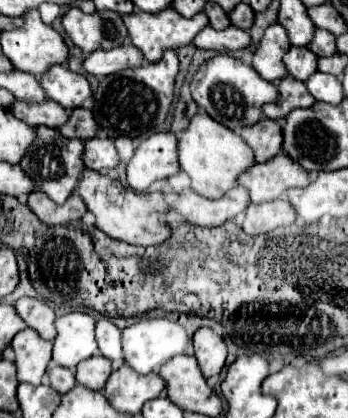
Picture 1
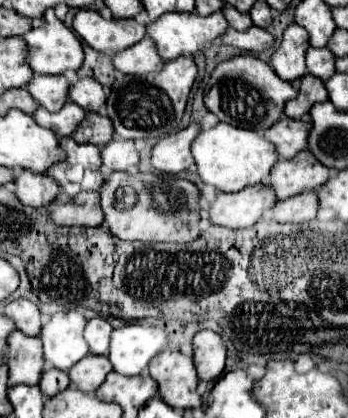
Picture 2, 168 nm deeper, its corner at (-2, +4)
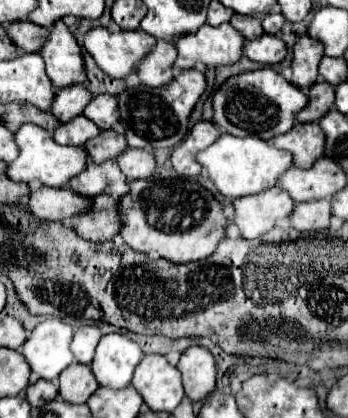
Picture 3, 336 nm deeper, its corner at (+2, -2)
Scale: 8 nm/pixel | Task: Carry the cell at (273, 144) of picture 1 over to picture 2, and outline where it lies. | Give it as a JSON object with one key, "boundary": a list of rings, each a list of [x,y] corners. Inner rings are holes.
{"boundary":[[[282,116],[274,126],[264,130],[264,138],[276,146],[280,158],[294,158],[306,146],[308,130],[308,120],[294,120]]]}

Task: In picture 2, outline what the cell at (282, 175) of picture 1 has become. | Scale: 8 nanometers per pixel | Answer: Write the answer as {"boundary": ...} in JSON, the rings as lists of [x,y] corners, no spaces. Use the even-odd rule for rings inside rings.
{"boundary":[[[302,150],[298,152],[294,158],[290,160],[278,160],[268,178],[266,184],[270,188],[274,188],[274,194],[278,200],[290,198],[294,194],[300,194],[304,190],[314,190],[318,186],[322,186],[330,176],[330,170],[326,166],[322,166],[312,154],[310,150]]]}

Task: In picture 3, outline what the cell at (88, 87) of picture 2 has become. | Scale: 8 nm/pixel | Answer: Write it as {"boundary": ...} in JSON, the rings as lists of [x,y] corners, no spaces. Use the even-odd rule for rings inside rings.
{"boundary":[[[98,94],[86,106],[84,116],[90,118],[100,130],[110,130],[118,122],[118,100],[110,94]]]}

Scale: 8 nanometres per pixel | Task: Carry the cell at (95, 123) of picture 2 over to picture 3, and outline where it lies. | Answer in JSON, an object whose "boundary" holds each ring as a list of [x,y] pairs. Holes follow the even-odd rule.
{"boundary":[[[104,130],[100,136],[96,136],[94,140],[86,142],[84,148],[88,150],[88,156],[96,164],[102,164],[106,160],[118,158],[118,154],[122,154],[128,148],[128,144],[126,144],[126,136],[122,136],[120,132]]]}

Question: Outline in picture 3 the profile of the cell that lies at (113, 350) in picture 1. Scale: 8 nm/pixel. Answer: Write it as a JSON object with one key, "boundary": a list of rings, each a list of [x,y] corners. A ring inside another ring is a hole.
{"boundary":[[[80,326],[74,334],[72,344],[70,344],[70,350],[74,352],[76,362],[90,364],[100,338],[102,338],[102,332],[96,326]]]}

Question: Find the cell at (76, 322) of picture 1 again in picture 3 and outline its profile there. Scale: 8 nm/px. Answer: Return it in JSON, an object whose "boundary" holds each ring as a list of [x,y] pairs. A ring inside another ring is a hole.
{"boundary":[[[44,320],[30,332],[20,352],[34,374],[42,380],[56,380],[60,372],[74,362],[70,352],[72,336],[74,330],[62,320]]]}

